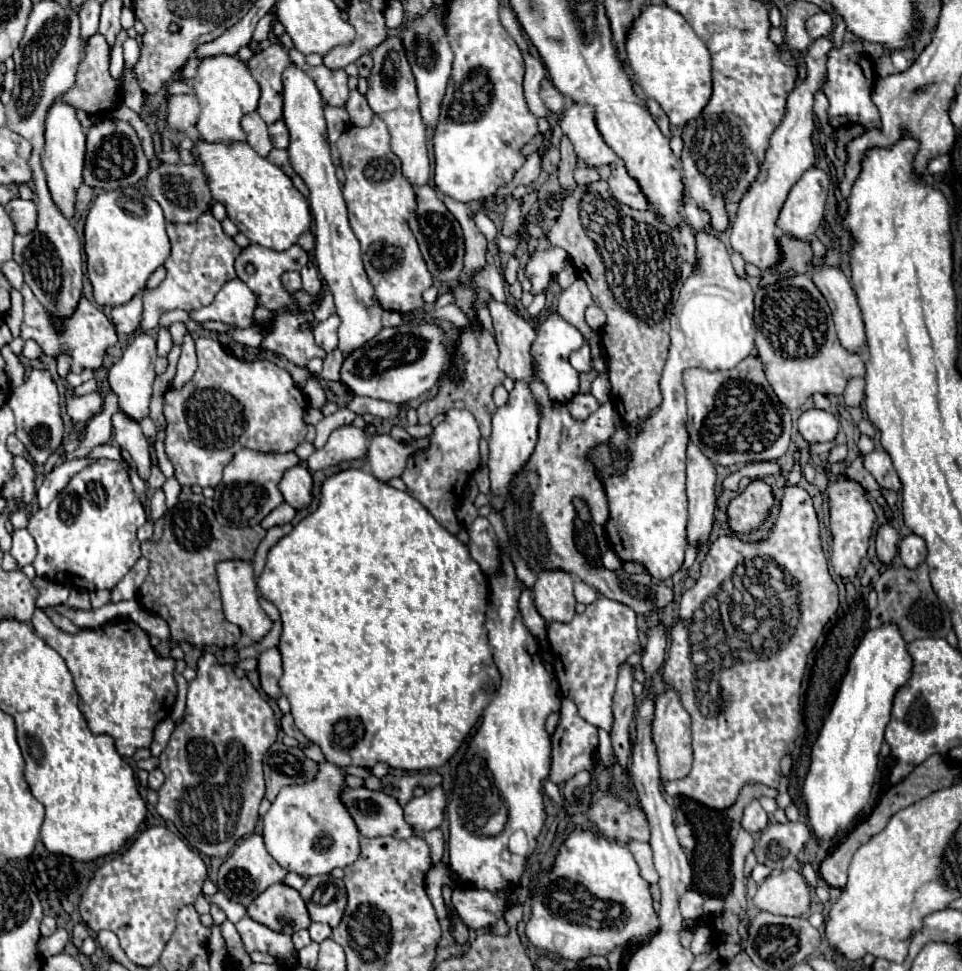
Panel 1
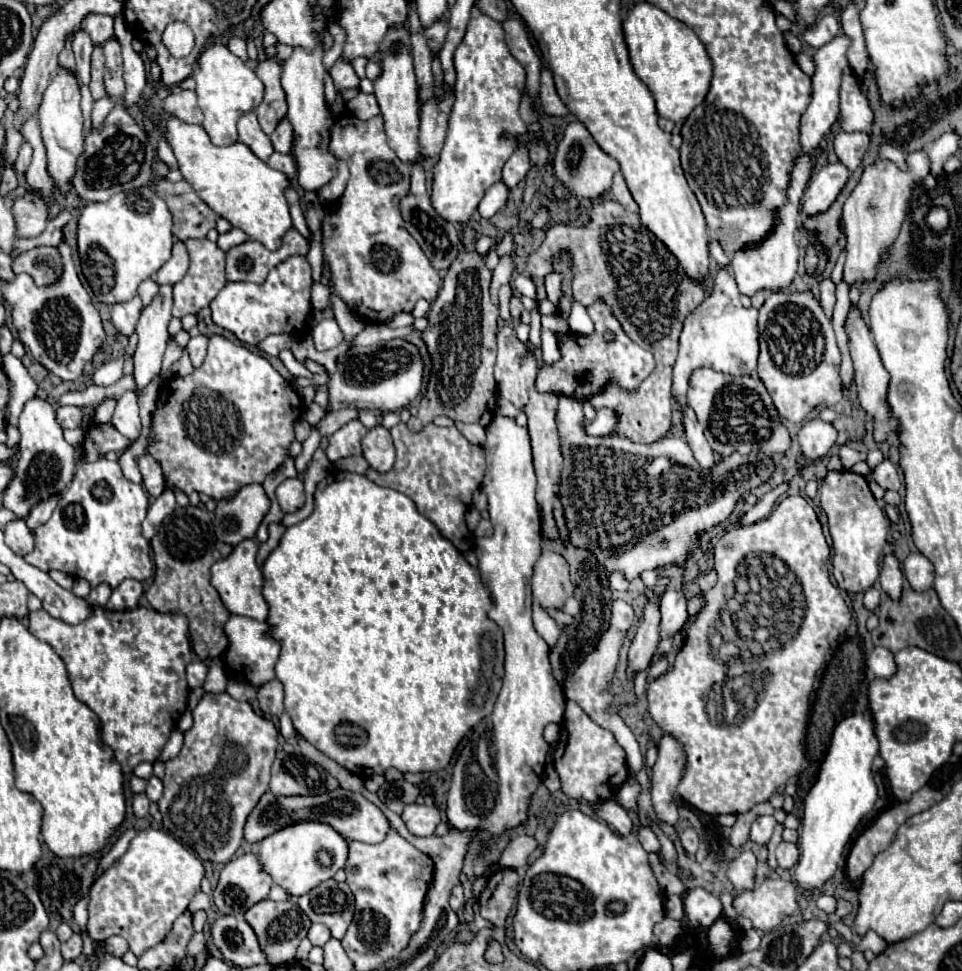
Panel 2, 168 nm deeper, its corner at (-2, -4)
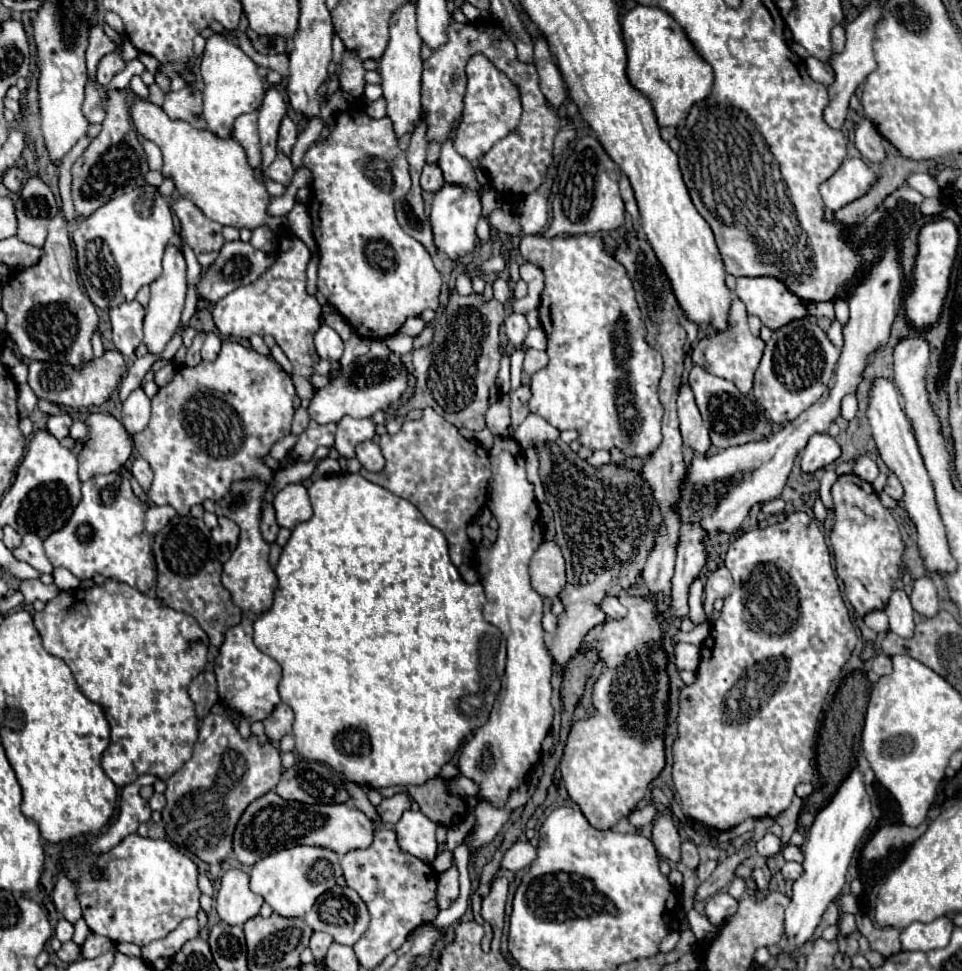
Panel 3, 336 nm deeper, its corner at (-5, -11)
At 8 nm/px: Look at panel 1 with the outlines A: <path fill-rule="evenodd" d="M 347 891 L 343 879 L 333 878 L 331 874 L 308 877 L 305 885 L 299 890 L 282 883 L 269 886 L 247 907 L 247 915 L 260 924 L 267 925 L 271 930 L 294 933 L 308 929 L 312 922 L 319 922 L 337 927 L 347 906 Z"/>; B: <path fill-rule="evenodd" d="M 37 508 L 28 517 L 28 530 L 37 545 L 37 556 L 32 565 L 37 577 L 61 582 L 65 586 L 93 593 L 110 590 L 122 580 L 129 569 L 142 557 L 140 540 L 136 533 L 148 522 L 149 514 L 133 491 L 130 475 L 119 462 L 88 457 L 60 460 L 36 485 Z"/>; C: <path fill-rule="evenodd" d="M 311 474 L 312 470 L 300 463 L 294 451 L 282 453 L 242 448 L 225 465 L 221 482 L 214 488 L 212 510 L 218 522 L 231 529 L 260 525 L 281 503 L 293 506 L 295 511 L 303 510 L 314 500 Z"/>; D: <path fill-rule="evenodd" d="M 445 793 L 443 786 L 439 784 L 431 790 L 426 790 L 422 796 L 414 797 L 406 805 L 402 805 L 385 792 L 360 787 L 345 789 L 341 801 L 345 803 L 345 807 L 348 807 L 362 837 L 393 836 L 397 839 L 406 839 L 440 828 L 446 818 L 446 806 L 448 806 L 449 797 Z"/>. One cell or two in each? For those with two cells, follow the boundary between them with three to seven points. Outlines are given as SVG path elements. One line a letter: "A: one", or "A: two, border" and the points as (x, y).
A: two, border (299, 890), (300, 897), (312, 921)
B: two, border (96, 459), (93, 463), (81, 469), (46, 506), (37, 508)
C: two, border (300, 464), (289, 467), (280, 479), (279, 489), (284, 502)
D: two, border (404, 805), (404, 819), (416, 834)

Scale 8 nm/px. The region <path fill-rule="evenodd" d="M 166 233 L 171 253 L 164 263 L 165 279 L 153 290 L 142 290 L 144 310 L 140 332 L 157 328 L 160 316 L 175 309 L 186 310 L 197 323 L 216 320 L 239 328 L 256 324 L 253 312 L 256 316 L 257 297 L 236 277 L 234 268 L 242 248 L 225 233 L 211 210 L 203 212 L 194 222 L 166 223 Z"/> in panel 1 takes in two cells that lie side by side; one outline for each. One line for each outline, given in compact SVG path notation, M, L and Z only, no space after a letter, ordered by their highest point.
M206 210L189 223L166 223L166 233L170 240L171 253L165 259L165 279L153 290L142 290L143 319L140 332L157 328L160 316L170 310L181 309L187 313L209 306L225 283L236 278L234 262L241 254L238 246L223 230L221 222Z
M236 277L222 286L209 306L192 311L190 319L197 323L216 320L239 328L248 328L256 324L253 320L253 312L255 316L257 312L256 301L255 294Z

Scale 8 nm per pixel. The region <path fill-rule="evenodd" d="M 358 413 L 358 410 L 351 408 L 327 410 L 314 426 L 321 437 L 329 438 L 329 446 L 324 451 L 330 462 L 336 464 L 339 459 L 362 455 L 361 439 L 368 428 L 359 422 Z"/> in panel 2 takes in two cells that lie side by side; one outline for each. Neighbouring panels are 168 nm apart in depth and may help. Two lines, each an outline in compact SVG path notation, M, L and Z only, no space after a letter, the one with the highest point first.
M345 408L337 411L326 411L326 414L321 421L314 426L318 430L321 437L329 437L335 431L339 430L340 426L351 422L351 420L358 419L358 410Z
M359 419L340 426L339 430L328 437L329 446L324 450L327 458L336 464L339 459L362 455L361 439L367 432L368 428L365 428Z

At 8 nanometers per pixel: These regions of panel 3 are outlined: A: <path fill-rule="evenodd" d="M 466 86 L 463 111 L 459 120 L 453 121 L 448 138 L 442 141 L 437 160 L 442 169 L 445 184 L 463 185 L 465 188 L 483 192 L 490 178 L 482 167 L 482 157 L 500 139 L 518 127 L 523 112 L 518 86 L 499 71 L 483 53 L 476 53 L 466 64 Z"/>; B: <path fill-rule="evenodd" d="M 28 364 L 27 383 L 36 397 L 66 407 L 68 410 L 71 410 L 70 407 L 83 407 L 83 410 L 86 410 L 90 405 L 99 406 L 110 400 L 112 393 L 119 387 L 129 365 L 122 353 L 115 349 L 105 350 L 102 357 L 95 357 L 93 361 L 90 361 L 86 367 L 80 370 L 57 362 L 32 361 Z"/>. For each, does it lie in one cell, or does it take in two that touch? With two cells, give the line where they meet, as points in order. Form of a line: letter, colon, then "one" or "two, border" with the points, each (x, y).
A: two, border (459, 120), (452, 140), (452, 146), (472, 167), (474, 178), (481, 187)
B: one

